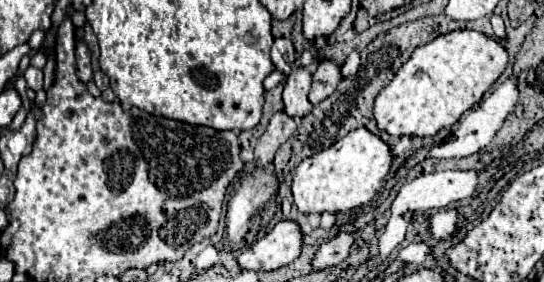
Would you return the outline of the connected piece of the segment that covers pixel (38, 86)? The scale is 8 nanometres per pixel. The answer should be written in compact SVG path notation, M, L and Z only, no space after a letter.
M28 66L28 70L24 72L24 78L26 78L28 88L32 88L34 92L36 92L36 90L42 90L42 70Z

